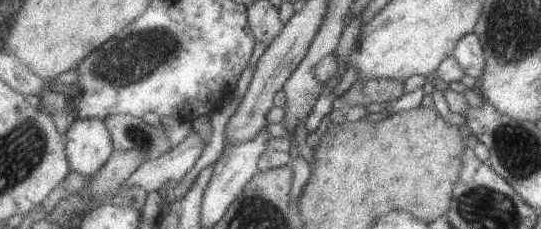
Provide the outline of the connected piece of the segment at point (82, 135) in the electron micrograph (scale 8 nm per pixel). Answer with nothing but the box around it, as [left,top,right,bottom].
[66,119,117,177]

